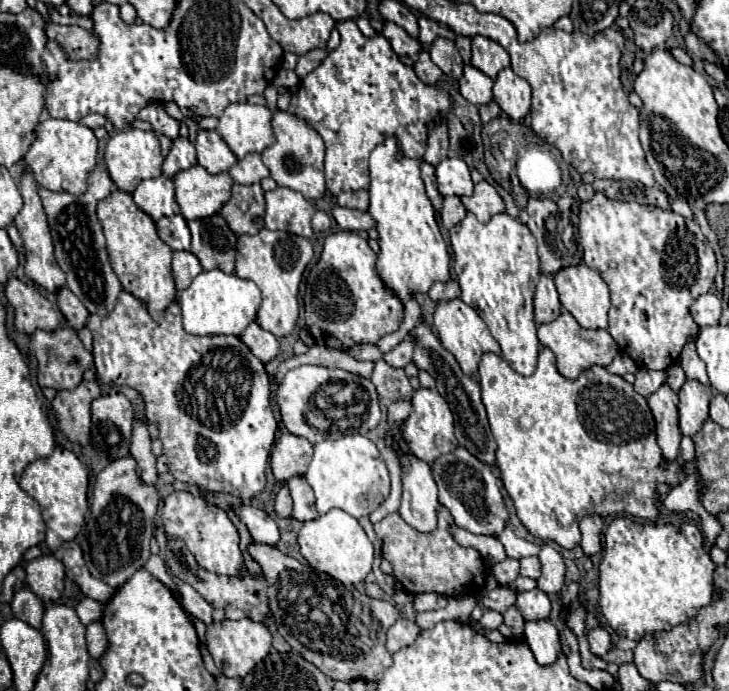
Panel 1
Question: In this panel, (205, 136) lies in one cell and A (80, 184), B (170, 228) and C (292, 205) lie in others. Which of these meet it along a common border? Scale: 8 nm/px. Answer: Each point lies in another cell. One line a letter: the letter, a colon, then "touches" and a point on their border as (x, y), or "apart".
A: apart
B: apart
C: apart

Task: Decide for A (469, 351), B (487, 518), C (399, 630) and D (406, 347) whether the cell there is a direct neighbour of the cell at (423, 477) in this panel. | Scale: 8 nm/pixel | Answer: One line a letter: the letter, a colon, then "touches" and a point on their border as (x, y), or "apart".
A: apart
B: touches (435, 483)
C: apart
D: apart

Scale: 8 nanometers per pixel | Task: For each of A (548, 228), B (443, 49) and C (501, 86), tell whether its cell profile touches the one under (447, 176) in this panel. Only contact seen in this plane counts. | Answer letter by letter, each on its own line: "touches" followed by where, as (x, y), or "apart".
A: apart
B: apart
C: apart

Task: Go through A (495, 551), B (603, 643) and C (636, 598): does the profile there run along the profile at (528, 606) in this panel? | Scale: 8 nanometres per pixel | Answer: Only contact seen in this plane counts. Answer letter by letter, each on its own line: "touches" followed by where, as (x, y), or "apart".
A: apart
B: apart
C: apart

